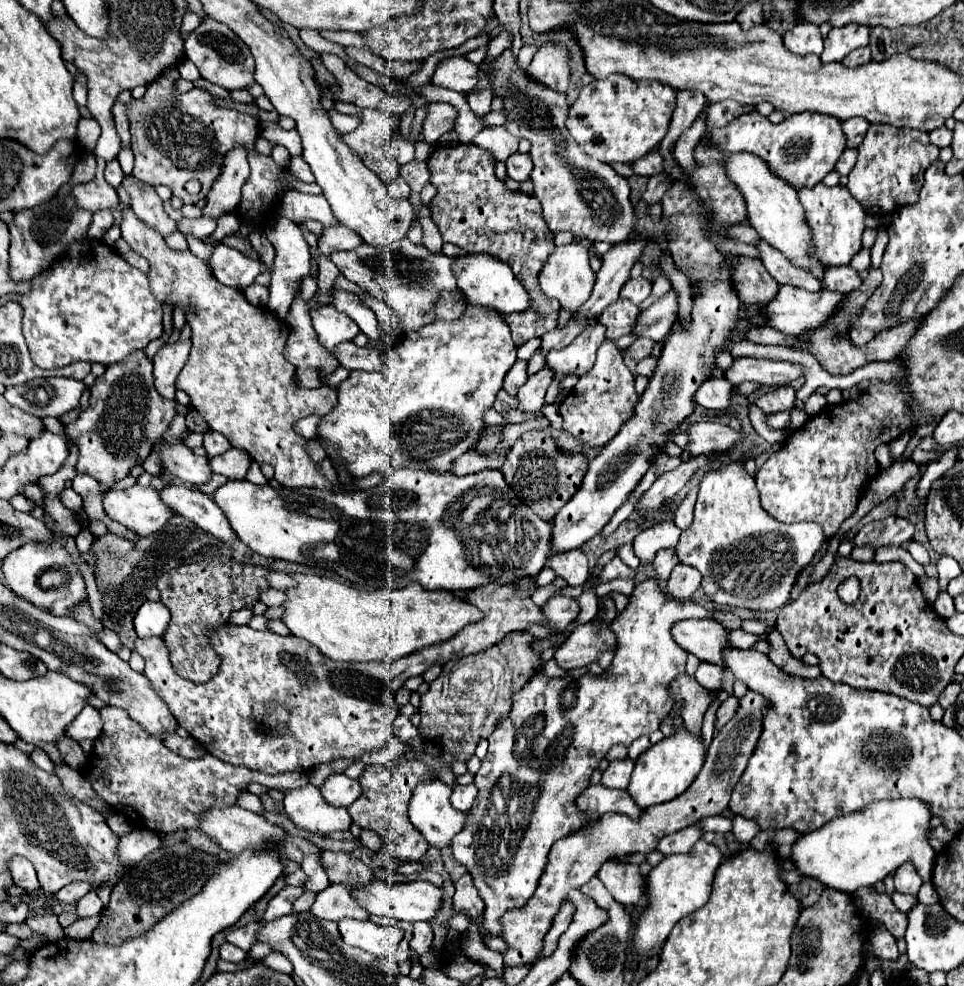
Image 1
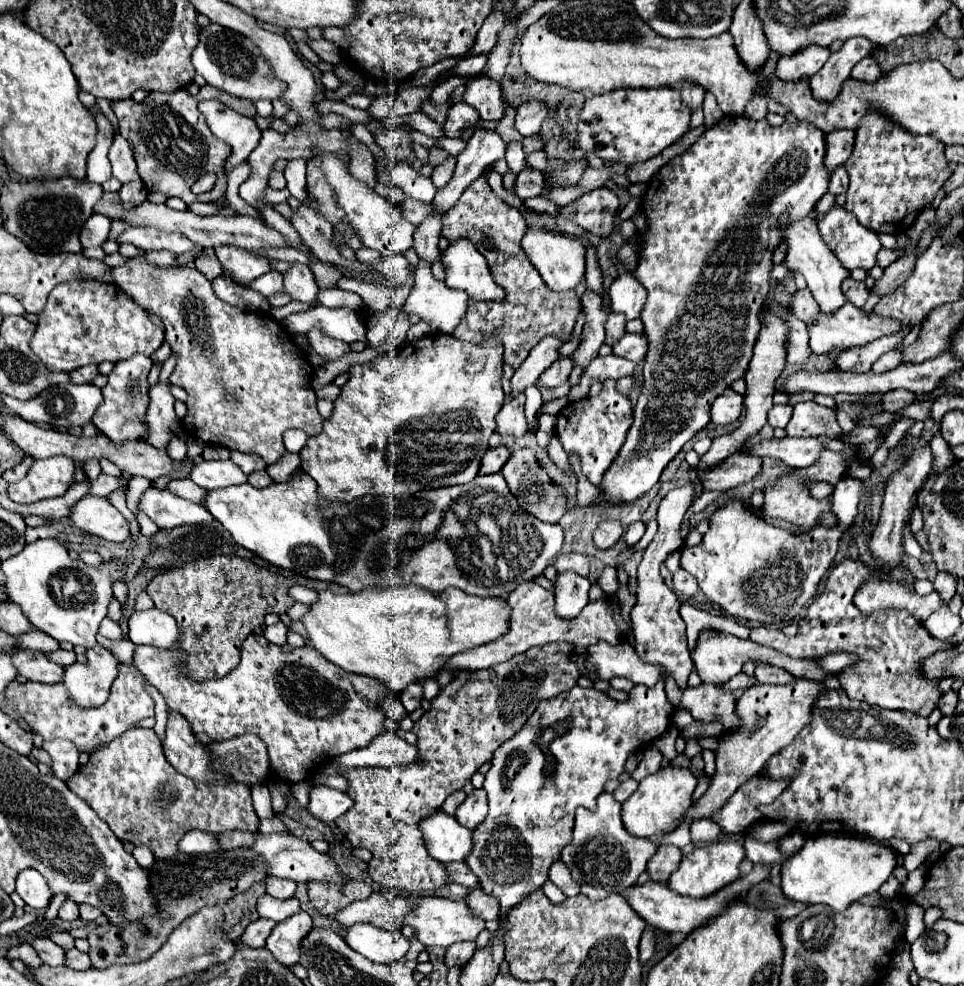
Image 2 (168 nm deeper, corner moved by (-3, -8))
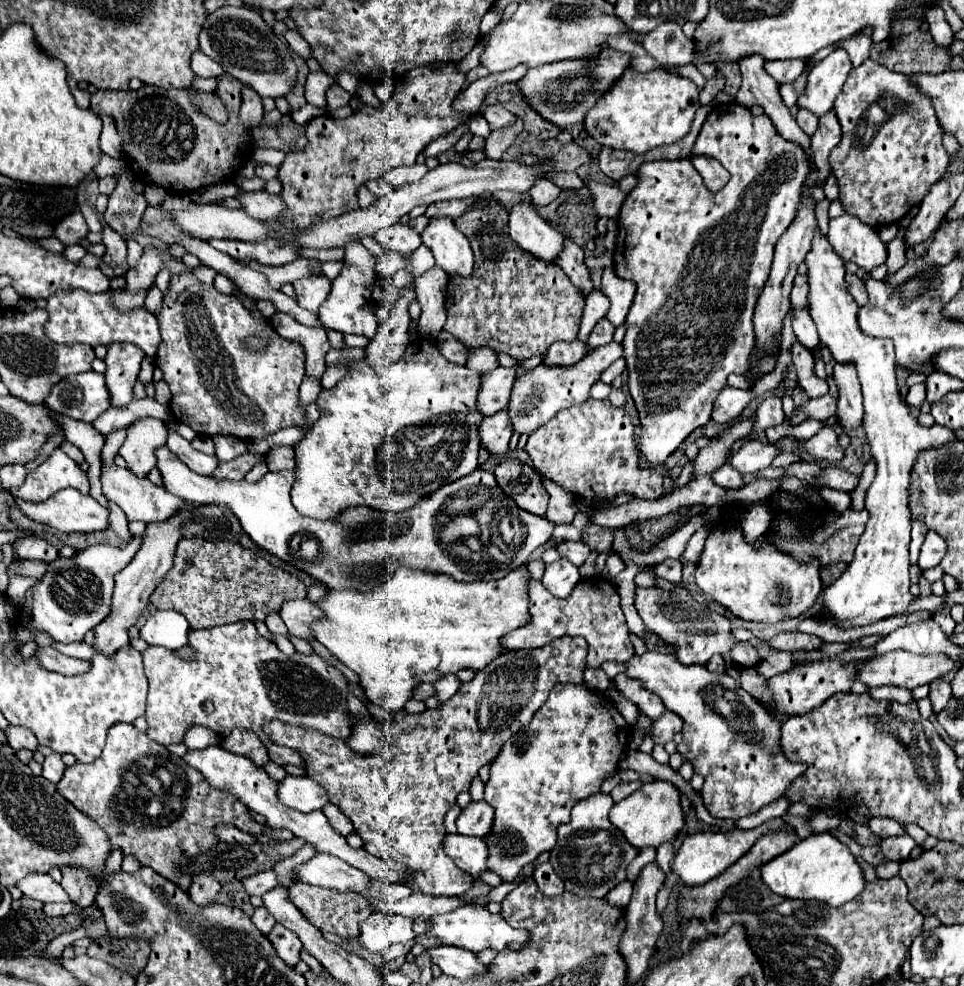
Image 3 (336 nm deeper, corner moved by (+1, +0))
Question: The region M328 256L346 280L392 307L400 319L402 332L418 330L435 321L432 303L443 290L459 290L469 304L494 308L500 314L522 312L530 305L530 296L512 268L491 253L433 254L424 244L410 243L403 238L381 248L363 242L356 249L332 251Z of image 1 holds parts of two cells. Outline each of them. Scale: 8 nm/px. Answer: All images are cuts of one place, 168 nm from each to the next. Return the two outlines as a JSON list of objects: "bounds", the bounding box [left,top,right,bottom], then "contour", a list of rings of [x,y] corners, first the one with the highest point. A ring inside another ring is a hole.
[{"bounds":[328,238,458,332],"contour":[[[407,238],[381,248],[363,242],[356,249],[332,251],[328,256],[346,280],[353,281],[366,289],[370,296],[392,307],[400,319],[402,332],[418,330],[435,321],[431,312],[434,300],[443,290],[458,290],[453,272],[453,255],[430,253],[424,244],[410,243]]]},{"bounds":[453,252,530,314],"contour":[[[476,252],[453,255],[453,272],[459,292],[471,305],[494,308],[500,314],[522,312],[530,305],[530,296],[507,263],[491,253]]]}]

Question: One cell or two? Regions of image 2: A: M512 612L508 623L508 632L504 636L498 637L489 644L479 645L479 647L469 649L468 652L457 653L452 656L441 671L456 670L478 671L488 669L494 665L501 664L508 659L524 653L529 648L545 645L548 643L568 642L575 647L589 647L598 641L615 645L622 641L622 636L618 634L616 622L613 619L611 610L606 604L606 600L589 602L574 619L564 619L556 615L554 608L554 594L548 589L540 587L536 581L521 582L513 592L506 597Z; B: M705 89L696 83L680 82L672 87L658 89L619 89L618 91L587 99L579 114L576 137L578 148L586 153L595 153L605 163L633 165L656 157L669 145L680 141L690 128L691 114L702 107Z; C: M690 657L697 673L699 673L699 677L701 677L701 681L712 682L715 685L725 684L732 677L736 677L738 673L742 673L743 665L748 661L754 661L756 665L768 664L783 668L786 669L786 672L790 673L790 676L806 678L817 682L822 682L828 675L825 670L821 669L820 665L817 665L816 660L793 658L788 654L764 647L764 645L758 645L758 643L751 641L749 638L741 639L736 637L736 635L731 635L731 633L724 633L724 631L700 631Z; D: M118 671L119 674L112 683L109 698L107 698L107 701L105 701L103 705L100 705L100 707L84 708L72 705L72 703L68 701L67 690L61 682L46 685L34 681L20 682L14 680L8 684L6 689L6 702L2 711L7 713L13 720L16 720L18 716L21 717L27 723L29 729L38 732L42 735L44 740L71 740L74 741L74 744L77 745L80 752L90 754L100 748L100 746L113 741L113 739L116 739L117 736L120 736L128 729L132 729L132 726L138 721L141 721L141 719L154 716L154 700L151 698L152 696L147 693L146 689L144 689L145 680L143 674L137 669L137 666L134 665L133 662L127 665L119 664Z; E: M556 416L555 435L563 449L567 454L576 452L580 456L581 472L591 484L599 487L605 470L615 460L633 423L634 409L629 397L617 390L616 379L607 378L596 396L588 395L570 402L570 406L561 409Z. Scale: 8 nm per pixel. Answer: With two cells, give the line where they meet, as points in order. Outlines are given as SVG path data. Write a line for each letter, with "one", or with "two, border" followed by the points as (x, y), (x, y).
A: one
B: two, border (671, 87), (678, 91), (680, 100), (691, 112)
C: one
D: one
E: one

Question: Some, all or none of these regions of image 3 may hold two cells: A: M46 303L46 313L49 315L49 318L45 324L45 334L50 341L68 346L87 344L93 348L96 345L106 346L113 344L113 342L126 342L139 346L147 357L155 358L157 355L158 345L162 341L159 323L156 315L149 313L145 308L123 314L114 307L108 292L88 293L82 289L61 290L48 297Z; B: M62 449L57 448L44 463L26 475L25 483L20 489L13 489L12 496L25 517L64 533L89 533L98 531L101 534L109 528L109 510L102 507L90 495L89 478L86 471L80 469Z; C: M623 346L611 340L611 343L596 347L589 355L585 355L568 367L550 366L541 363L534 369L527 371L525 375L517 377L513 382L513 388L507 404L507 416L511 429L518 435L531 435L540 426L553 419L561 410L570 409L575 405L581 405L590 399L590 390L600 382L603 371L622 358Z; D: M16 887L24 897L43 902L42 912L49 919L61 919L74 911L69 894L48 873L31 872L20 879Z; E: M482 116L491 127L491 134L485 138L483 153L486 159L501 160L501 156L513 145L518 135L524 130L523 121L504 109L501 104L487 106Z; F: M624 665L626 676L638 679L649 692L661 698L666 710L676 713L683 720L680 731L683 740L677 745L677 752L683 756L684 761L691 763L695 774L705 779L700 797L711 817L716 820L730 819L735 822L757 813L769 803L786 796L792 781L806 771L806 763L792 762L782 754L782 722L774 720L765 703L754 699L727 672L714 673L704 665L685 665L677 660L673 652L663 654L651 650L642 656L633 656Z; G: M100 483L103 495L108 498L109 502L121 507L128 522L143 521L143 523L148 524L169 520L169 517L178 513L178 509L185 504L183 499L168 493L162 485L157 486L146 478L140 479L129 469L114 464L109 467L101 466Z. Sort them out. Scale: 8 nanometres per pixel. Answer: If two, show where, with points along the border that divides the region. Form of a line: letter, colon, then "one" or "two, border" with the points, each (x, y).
A: one
B: two, border (89, 494), (68, 487), (62, 488), (42, 500), (31, 501), (15, 498)
C: one
D: two, border (71, 902), (48, 901), (43, 904)
E: two, border (517, 118), (508, 126), (491, 130)
F: one
G: one

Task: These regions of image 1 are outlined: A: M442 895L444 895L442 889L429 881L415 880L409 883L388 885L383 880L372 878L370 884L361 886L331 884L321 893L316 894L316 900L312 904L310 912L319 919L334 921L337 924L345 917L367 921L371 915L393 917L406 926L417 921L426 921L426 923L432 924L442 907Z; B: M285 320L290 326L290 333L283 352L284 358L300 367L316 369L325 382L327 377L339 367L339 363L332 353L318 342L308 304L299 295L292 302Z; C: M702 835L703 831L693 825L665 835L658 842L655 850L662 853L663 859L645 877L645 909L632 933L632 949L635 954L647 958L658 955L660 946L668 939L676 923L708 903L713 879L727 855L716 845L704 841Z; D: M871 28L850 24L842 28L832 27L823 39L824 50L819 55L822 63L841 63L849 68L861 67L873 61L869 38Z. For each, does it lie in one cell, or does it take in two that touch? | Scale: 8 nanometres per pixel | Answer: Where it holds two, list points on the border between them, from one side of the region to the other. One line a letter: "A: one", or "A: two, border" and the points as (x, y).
A: two, border (352, 887), (355, 898), (369, 915)
B: one
C: two, border (701, 838), (687, 852), (663, 856)
D: two, border (868, 46), (856, 48), (840, 61)

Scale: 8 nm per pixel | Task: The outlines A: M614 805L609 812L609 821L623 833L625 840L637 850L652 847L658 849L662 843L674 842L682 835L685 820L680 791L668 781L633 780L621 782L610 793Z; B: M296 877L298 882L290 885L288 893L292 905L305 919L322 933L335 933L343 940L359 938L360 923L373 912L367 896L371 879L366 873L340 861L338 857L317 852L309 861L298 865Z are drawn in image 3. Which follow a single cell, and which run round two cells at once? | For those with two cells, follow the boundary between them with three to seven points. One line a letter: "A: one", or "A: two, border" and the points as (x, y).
A: two, border (643, 781), (639, 788), (614, 804)
B: two, border (298, 882), (306, 882), (340, 892), (354, 891), (367, 900)

